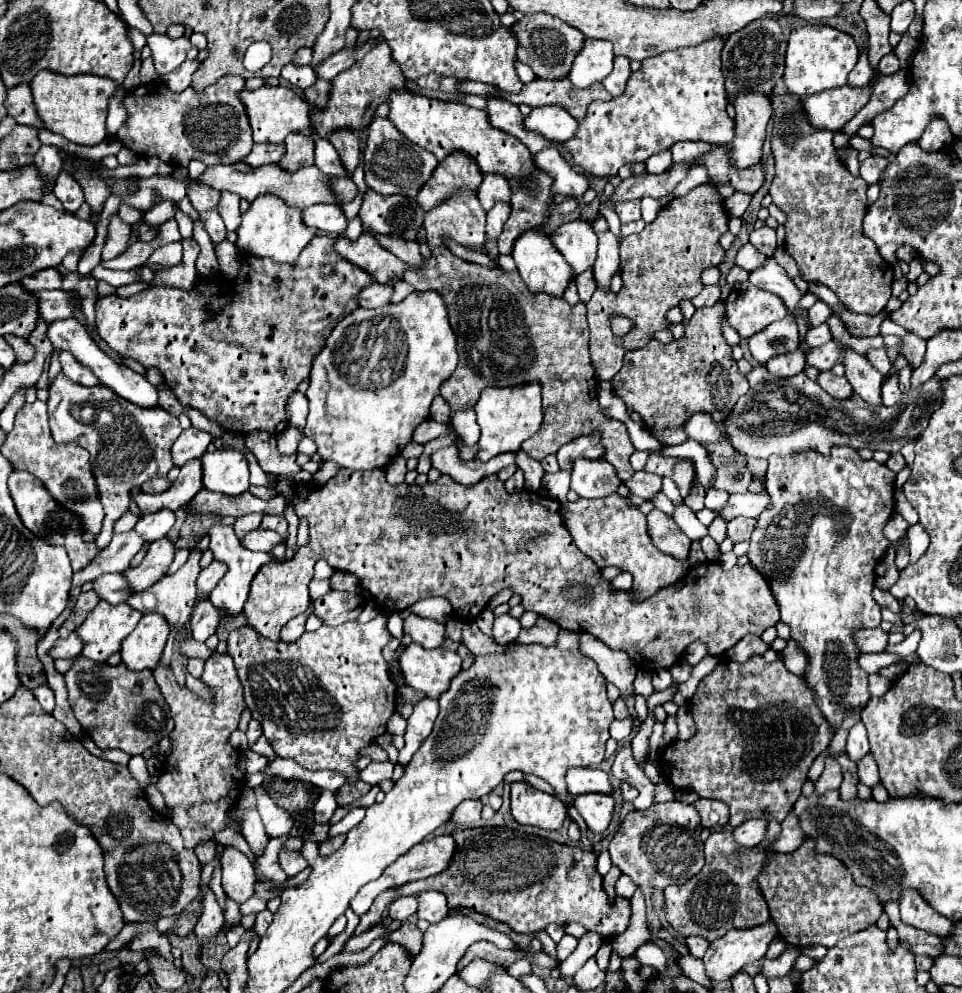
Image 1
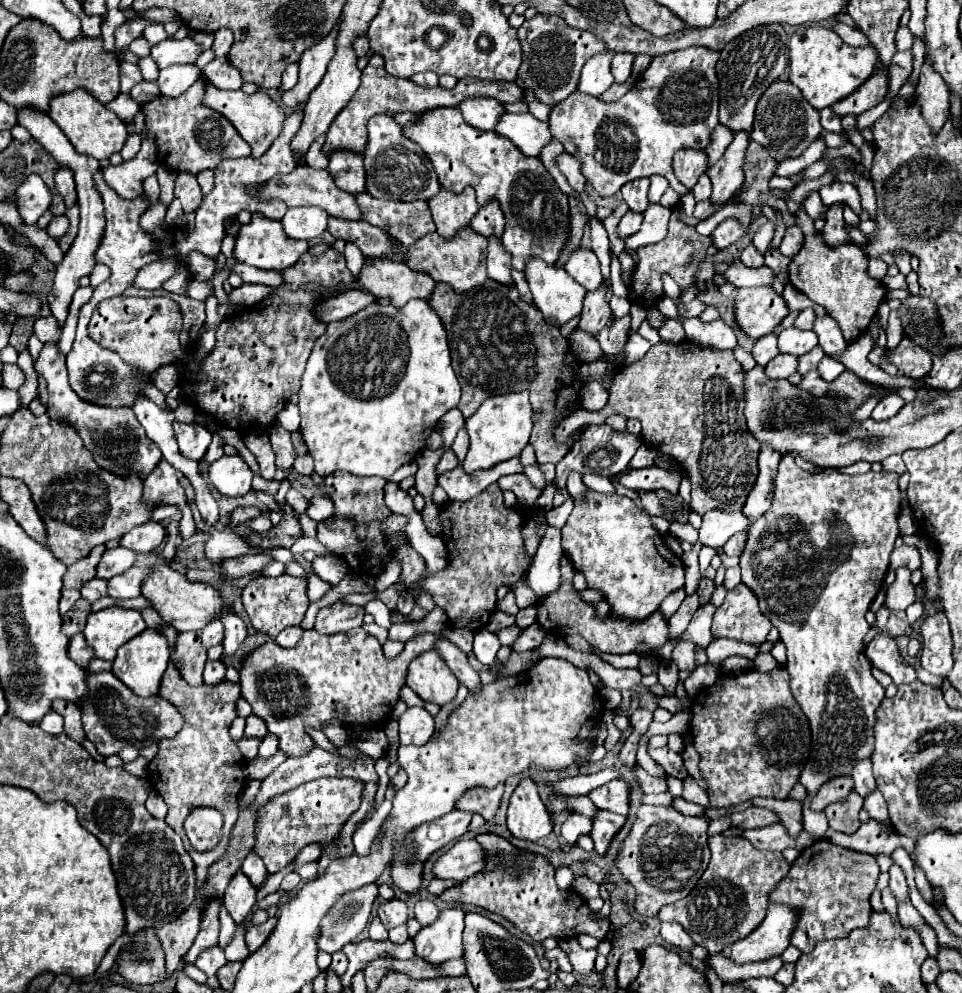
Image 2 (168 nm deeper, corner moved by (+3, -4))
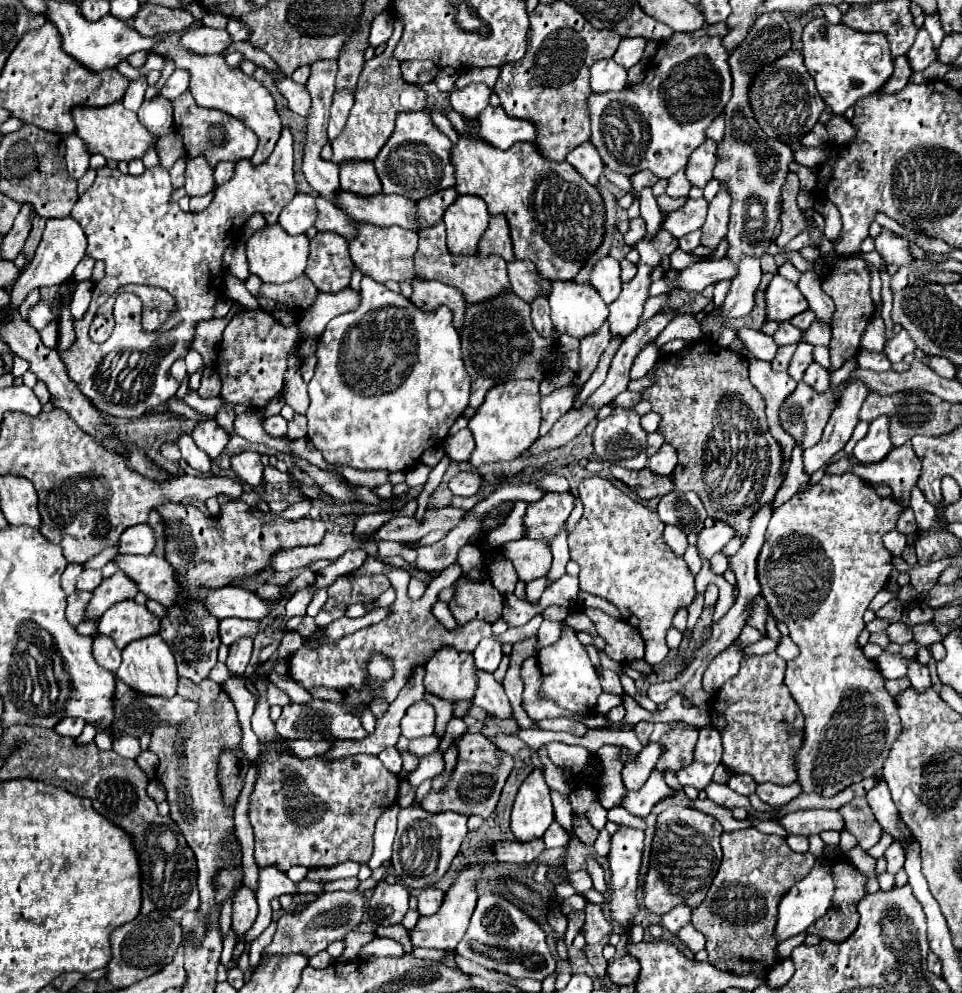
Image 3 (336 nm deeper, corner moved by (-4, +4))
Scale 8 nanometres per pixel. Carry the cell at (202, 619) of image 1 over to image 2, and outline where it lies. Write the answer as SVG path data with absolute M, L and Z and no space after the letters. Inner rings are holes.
M214 620L212 624L208 624L208 628L202 630L202 644L204 644L204 648L222 644L222 640L224 640L224 626L222 626L222 622Z

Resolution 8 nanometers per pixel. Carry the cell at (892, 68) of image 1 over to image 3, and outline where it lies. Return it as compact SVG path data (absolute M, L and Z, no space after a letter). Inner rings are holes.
M921 28L917 32L917 38L915 38L915 44L911 46L911 50L907 52L907 58L909 58L909 64L911 64L911 70L913 72L919 72L919 70L925 70L935 58L935 50L933 50L933 44L931 44L931 38L929 34L925 32L925 28Z

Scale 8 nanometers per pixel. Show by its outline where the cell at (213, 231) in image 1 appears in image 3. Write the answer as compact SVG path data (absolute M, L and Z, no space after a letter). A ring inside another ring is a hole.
M283 128L275 150L263 164L253 164L251 160L235 162L235 176L227 184L221 184L213 190L213 200L203 212L193 214L193 216L189 216L189 212L183 212L177 204L171 202L172 191L173 186L169 172L161 166L147 168L141 176L121 174L117 168L111 170L109 166L103 166L97 170L97 178L95 178L93 186L83 196L79 196L79 200L75 202L73 212L71 212L71 216L81 224L81 228L87 234L89 244L87 244L85 254L93 260L103 260L107 268L105 268L105 278L93 286L93 300L91 300L89 310L85 312L83 320L75 320L75 336L77 336L75 344L61 358L67 366L67 374L71 376L71 380L75 380L79 390L99 410L103 410L111 416L139 418L145 414L147 408L165 402L167 398L171 398L177 392L179 384L171 378L169 368L177 358L187 354L189 344L195 334L195 324L199 320L213 318L213 306L215 306L217 296L221 294L219 292L221 276L223 276L221 256L223 256L223 250L233 244L233 240L227 240L227 238L237 236L253 212L261 212L269 224L277 222L283 206L289 204L289 200L293 200L293 196L297 194L295 180L293 180L293 134L291 134L291 128ZM125 284L147 284L147 286L165 288L171 296L175 296L179 310L175 316L171 316L167 320L165 330L145 334L141 330L141 322L139 322L142 302L132 293L120 293L113 310L115 330L109 336L109 340L105 340L103 344L95 344L93 340L89 340L89 326L93 322L93 316L95 316L99 304L103 304L111 294L115 294L115 290L119 290Z

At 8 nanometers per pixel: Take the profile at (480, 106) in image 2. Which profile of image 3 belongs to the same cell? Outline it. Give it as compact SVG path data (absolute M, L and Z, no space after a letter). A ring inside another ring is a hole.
M469 84L461 90L453 90L451 92L451 106L455 112L463 112L465 116L479 116L479 112L483 112L483 108L489 106L489 96L491 96L491 88L487 88L485 84Z

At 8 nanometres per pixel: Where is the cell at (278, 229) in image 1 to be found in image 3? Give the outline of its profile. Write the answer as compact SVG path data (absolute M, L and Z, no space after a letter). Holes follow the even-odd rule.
M267 224L265 228L257 230L247 240L247 260L249 260L249 272L257 274L263 282L271 284L283 284L289 280L295 280L305 272L307 258L309 258L309 238L305 234L291 236L283 232L279 224Z

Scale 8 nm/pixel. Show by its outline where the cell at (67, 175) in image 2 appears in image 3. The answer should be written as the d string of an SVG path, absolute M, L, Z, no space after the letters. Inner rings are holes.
M67 136L65 140L67 144L67 150L65 150L65 160L67 160L67 172L71 178L79 180L85 176L87 168L89 168L89 150L85 148L85 144L75 136Z

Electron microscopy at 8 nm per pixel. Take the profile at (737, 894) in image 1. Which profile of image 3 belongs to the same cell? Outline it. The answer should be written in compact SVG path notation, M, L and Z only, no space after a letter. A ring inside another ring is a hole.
M755 828L723 832L721 836L723 860L713 878L707 898L699 908L693 908L693 926L707 938L709 962L721 970L731 972L769 972L775 958L773 928L777 922L777 904L781 896L801 878L809 874L815 864L811 852L793 852L785 838L769 836Z

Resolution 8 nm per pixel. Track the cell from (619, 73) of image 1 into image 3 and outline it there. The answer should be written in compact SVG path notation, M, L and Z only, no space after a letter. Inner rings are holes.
M623 38L613 60L617 64L621 64L623 68L631 68L641 60L645 44L647 44L647 40L643 40L643 38Z

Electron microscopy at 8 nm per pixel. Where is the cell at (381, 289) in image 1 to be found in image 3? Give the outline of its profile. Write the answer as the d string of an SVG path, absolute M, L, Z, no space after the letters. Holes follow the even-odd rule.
M347 288L343 292L319 292L315 302L303 312L301 322L299 322L299 330L303 336L321 336L325 330L325 324L345 312L351 312L359 306L361 300L361 292Z

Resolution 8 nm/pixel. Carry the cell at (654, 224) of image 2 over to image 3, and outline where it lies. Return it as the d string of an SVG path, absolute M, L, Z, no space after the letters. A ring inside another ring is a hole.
M699 198L697 200L689 200L685 204L685 208L669 212L663 220L663 228L667 232L671 232L671 236L681 238L697 228L701 228L705 224L705 214L707 214L707 200Z

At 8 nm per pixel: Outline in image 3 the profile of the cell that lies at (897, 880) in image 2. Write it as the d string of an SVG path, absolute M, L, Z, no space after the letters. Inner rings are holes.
M893 842L893 844L887 848L885 858L887 858L887 872L897 874L897 872L903 868L905 854L903 854L903 848L899 846L899 842Z

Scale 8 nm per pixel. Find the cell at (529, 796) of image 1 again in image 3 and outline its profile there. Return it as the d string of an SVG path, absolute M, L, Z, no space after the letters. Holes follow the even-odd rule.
M535 768L517 792L511 812L511 830L519 842L531 842L545 834L553 818L549 786L545 784L543 770Z

